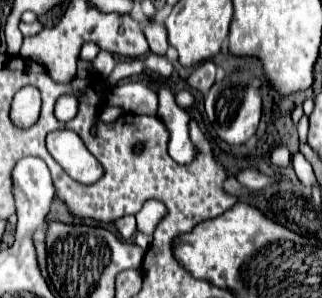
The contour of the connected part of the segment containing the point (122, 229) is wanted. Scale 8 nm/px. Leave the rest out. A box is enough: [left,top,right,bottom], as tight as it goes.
[115,215,137,239]

